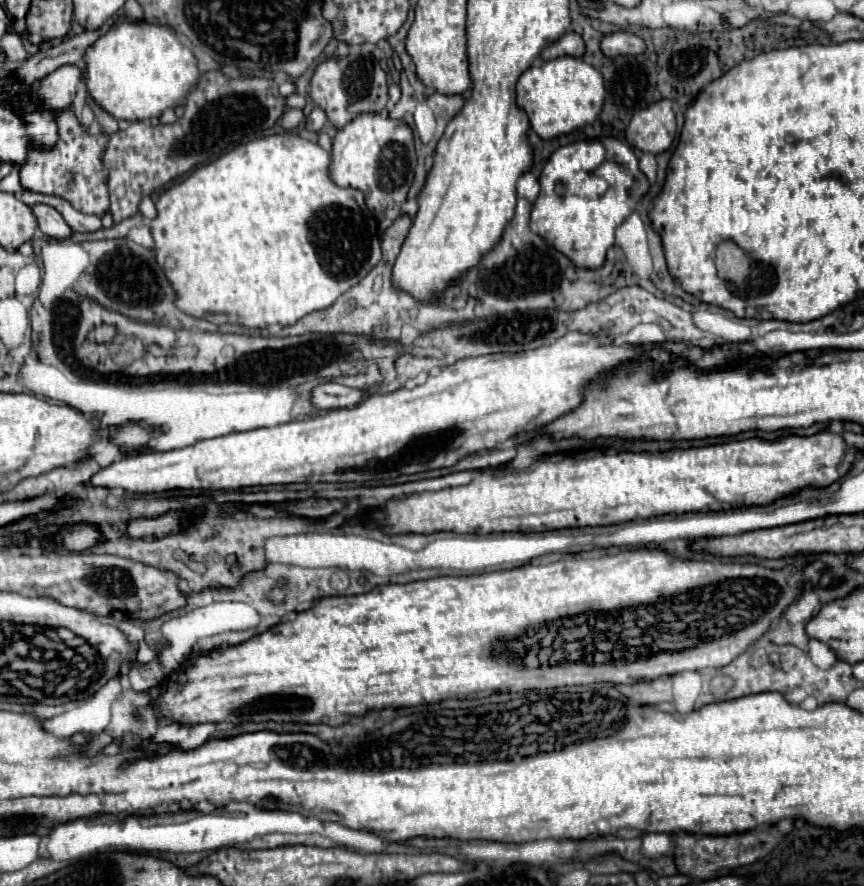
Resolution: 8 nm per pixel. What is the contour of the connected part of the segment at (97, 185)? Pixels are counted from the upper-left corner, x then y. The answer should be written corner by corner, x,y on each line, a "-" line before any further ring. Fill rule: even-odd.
65,108
53,116
59,124
59,144
55,144
51,152
43,152
43,148
31,148
31,156
27,156
19,168
21,186
31,192
59,196
71,202
71,206
79,212
101,218
105,212
109,212
109,186
103,166
103,154
107,146
99,144
97,136
79,122
73,108

